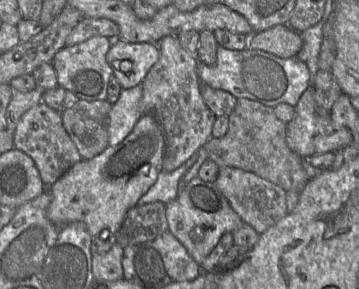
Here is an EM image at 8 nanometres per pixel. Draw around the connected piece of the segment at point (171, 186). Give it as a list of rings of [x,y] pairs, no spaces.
[[[194,153],[184,164],[176,170],[167,172],[162,170],[154,185],[142,196],[136,206],[148,203],[162,202],[164,204],[173,201],[178,195],[178,184],[182,176],[197,161],[198,154]]]

